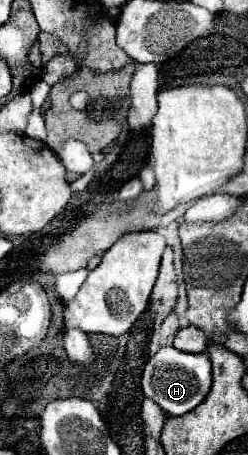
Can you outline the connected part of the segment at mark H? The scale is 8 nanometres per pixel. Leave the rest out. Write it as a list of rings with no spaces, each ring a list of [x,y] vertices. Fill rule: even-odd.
[[[171,346],[161,348],[147,362],[141,386],[143,386],[145,396],[153,398],[167,414],[183,416],[185,412],[191,412],[195,406],[199,406],[205,400],[205,396],[209,394],[209,390],[211,390],[211,360],[205,352],[187,354],[187,352],[179,352]]]

